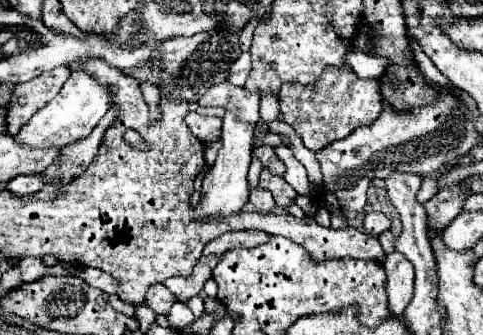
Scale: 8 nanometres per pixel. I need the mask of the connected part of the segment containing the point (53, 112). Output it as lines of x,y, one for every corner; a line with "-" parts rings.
74,70
72,76
62,86
60,94
40,108
24,128
16,134
16,140
28,146
68,146
92,132
100,118
108,112
112,104
112,88
100,84
94,76
88,76
84,70

